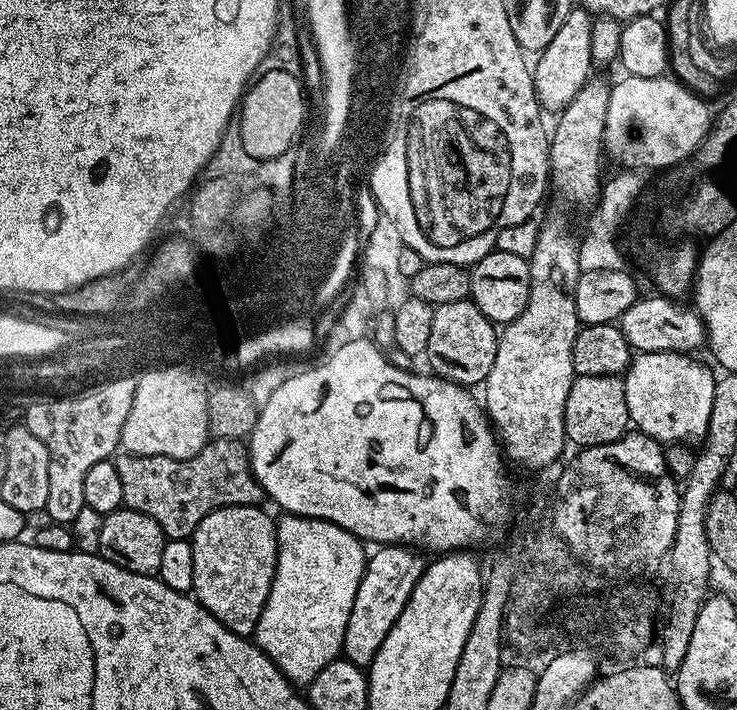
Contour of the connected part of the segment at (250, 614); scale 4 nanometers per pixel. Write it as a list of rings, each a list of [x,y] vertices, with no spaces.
[[[239,504],[229,508],[219,508],[210,514],[206,514],[206,518],[202,518],[202,522],[198,522],[198,526],[190,537],[192,549],[194,550],[194,582],[192,583],[194,598],[205,610],[210,614],[214,614],[214,618],[218,618],[218,622],[222,622],[222,626],[226,626],[231,632],[239,636],[251,637],[255,633],[256,623],[266,606],[266,598],[270,594],[270,586],[276,577],[276,559],[278,558],[278,546],[276,545],[277,521],[275,519],[271,520],[262,509],[263,507],[254,504]]]

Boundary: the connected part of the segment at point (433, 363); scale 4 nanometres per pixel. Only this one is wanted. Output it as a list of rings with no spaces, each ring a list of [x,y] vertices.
[[[471,299],[459,300],[458,302],[446,302],[435,305],[434,323],[430,329],[430,342],[426,359],[433,373],[455,384],[465,386],[483,385],[484,379],[490,374],[490,366],[494,366],[494,354],[496,353],[496,341],[498,339],[497,325],[492,324],[482,310],[472,303]]]

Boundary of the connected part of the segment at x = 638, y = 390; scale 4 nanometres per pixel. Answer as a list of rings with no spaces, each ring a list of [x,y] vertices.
[[[636,352],[622,379],[629,421],[661,445],[703,441],[717,377],[686,352]]]

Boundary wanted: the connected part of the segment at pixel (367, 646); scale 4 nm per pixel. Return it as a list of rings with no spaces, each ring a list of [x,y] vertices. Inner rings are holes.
[[[390,544],[377,547],[373,552],[376,553],[367,557],[362,582],[358,582],[354,606],[350,606],[342,649],[343,659],[354,662],[354,666],[365,670],[371,668],[382,642],[386,642],[386,634],[390,634],[390,626],[398,622],[398,614],[402,614],[426,567],[426,560],[423,560],[425,557],[411,546]]]

